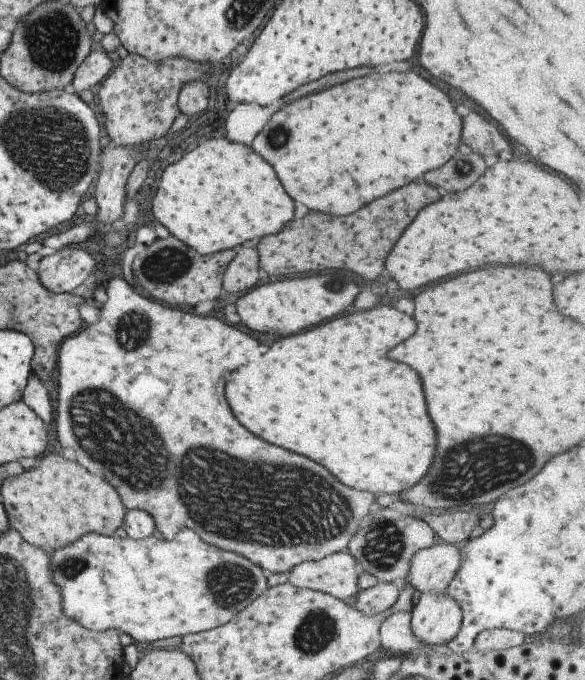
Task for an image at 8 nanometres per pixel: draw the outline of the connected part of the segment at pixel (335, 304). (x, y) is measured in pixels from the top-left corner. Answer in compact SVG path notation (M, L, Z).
M323 272L303 278L283 278L283 280L267 282L240 296L234 304L235 310L241 322L249 330L289 336L345 312L359 292L359 286L353 280L353 276L355 274L351 272L349 274Z

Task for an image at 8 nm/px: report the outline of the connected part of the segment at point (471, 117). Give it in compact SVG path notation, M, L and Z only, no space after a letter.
M469 112L463 118L460 139L477 154L485 154L485 150L509 150L509 142L505 136L481 114Z

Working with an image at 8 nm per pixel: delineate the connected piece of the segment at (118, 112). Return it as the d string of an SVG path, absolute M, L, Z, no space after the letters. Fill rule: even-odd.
M127 53L121 62L111 70L104 78L97 90L97 102L103 112L103 126L105 132L116 145L138 145L157 140L161 136L168 135L171 124L178 115L178 94L181 87L191 81L202 80L203 76L209 76L211 63L198 63L183 57L169 57L158 61L152 61L138 54Z

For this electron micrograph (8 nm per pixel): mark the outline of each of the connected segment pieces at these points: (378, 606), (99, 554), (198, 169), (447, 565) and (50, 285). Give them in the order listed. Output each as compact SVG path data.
M375 583L375 586L361 589L356 594L353 608L362 615L371 616L385 612L387 608L393 606L398 595L398 584L396 583Z
M181 528L175 534L173 540L161 540L161 538L147 536L147 538L143 538L143 542L139 542L139 540L131 540L131 538L117 538L116 534L115 536L101 536L101 534L93 534L93 532L82 534L82 536L83 538L79 537L68 545L49 551L50 575L55 586L58 586L63 614L86 629L95 632L115 629L120 633L128 634L133 641L151 643L160 638L175 638L175 636L183 636L189 633L208 631L229 622L235 614L243 610L243 607L249 606L268 587L266 583L267 574L264 570L253 566L247 558L241 558L241 556L231 554L231 552L221 552L221 550L215 550L215 548L203 544L197 538L197 534L193 530L187 530L187 528Z
M224 138L206 139L181 159L168 164L159 178L151 212L163 228L183 245L207 256L233 248L245 240L279 232L293 218L293 200L285 194L273 168L248 145Z
M438 540L430 547L414 552L403 581L421 595L445 592L459 568L459 546Z
M63 247L38 261L38 281L53 293L69 293L83 283L92 271L94 261L87 252Z

